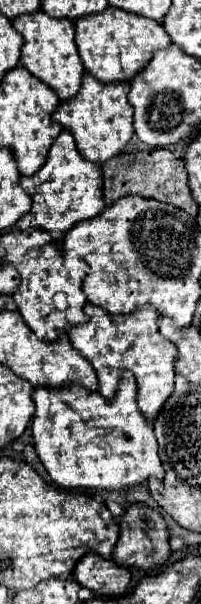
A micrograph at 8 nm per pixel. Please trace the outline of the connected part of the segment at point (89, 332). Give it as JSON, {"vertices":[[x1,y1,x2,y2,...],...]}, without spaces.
{"vertices":[[87,302,85,304,87,322,69,326,67,334,71,344,93,364,99,380,99,394,107,400,115,396,119,376,125,370,131,370,137,380,137,402,147,420,153,422,157,410,165,404,165,398,173,392,175,378,175,356,177,350,171,340,163,338,157,330,157,310,149,304,137,308,129,316,113,316,107,310]]}

